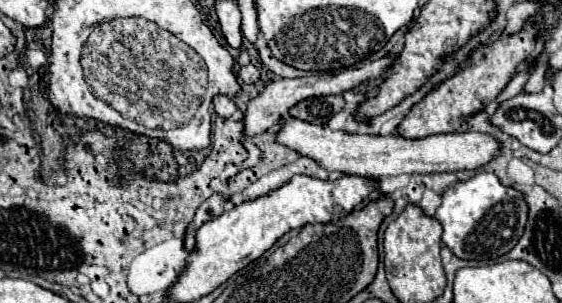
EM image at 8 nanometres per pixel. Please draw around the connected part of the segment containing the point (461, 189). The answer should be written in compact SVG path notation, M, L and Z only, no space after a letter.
M478 172L466 182L456 182L442 192L442 204L434 218L442 224L442 244L462 260L496 260L510 252L524 232L528 208L522 194L502 186L494 174Z

